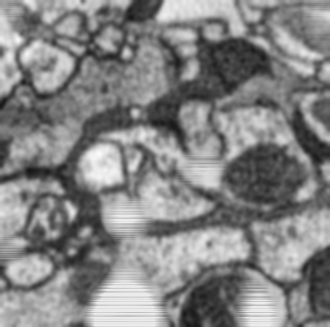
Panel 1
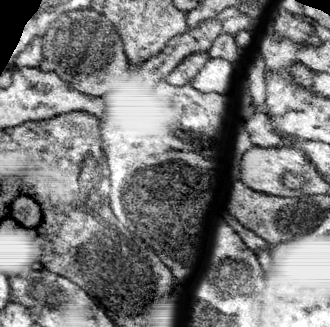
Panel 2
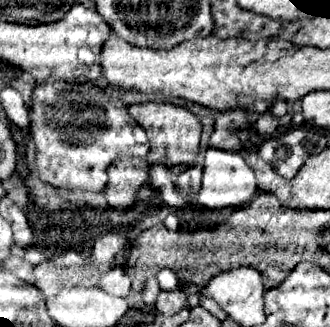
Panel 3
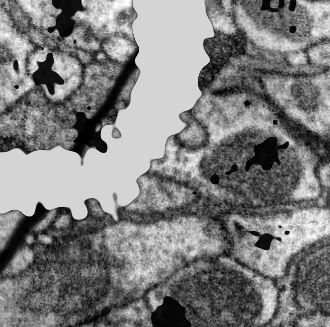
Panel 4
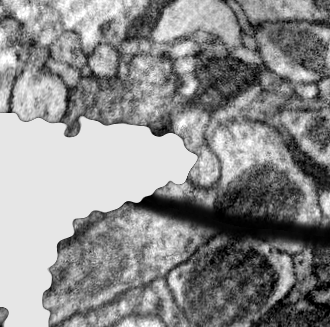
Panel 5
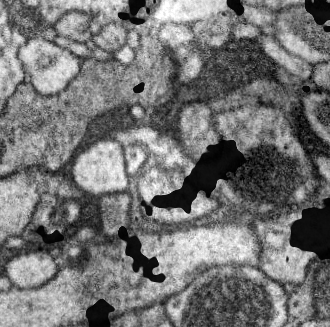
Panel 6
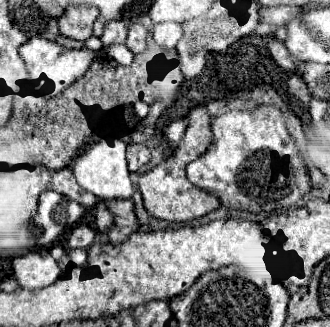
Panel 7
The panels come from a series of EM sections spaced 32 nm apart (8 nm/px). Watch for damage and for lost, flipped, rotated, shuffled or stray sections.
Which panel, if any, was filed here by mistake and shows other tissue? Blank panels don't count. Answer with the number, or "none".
2

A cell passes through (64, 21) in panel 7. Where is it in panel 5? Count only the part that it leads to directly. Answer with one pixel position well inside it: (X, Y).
(68, 47)

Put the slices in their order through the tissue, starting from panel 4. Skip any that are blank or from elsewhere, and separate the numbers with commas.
4, 5, 1, 6, 3, 7

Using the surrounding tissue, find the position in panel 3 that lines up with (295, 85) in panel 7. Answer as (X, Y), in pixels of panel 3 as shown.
(16, 193)

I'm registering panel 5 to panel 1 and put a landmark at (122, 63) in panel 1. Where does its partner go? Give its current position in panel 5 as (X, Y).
(118, 86)

